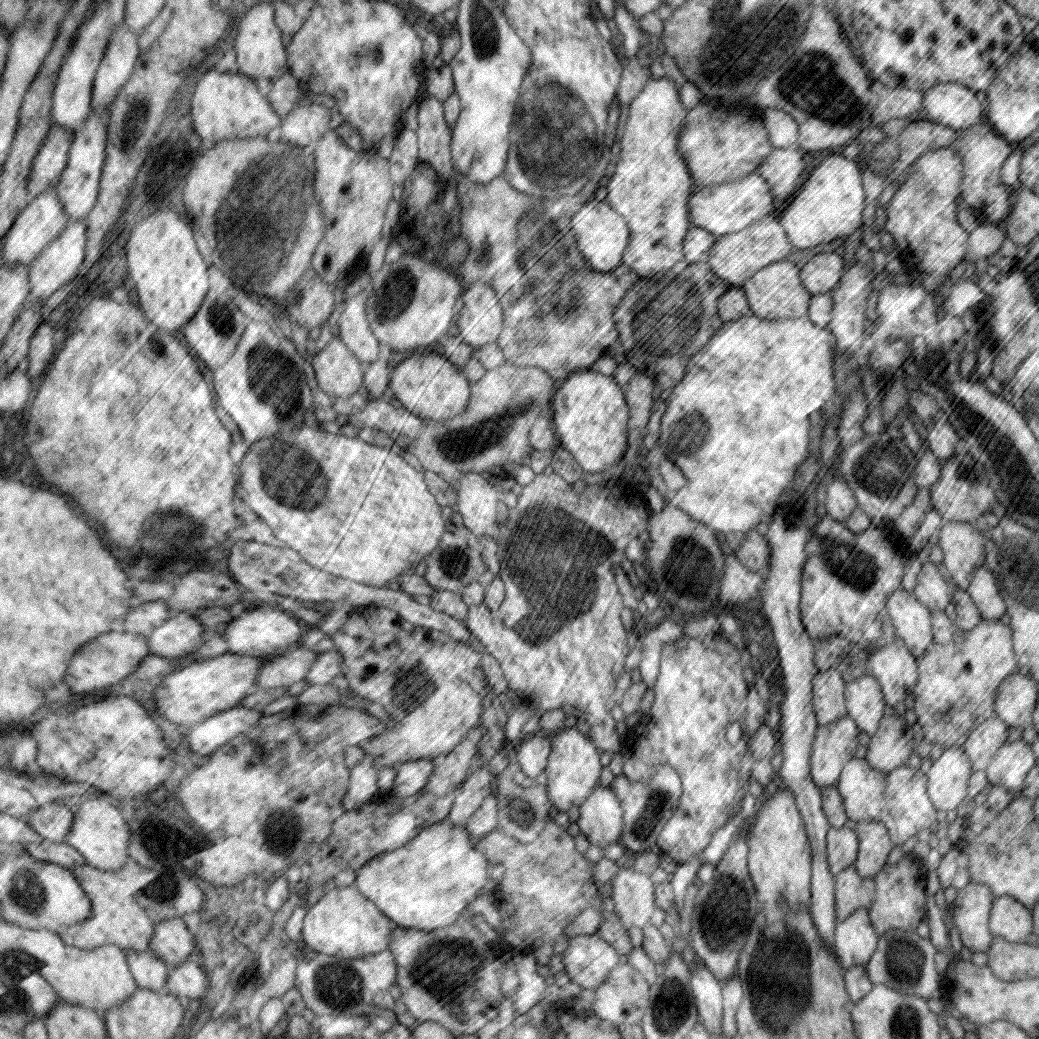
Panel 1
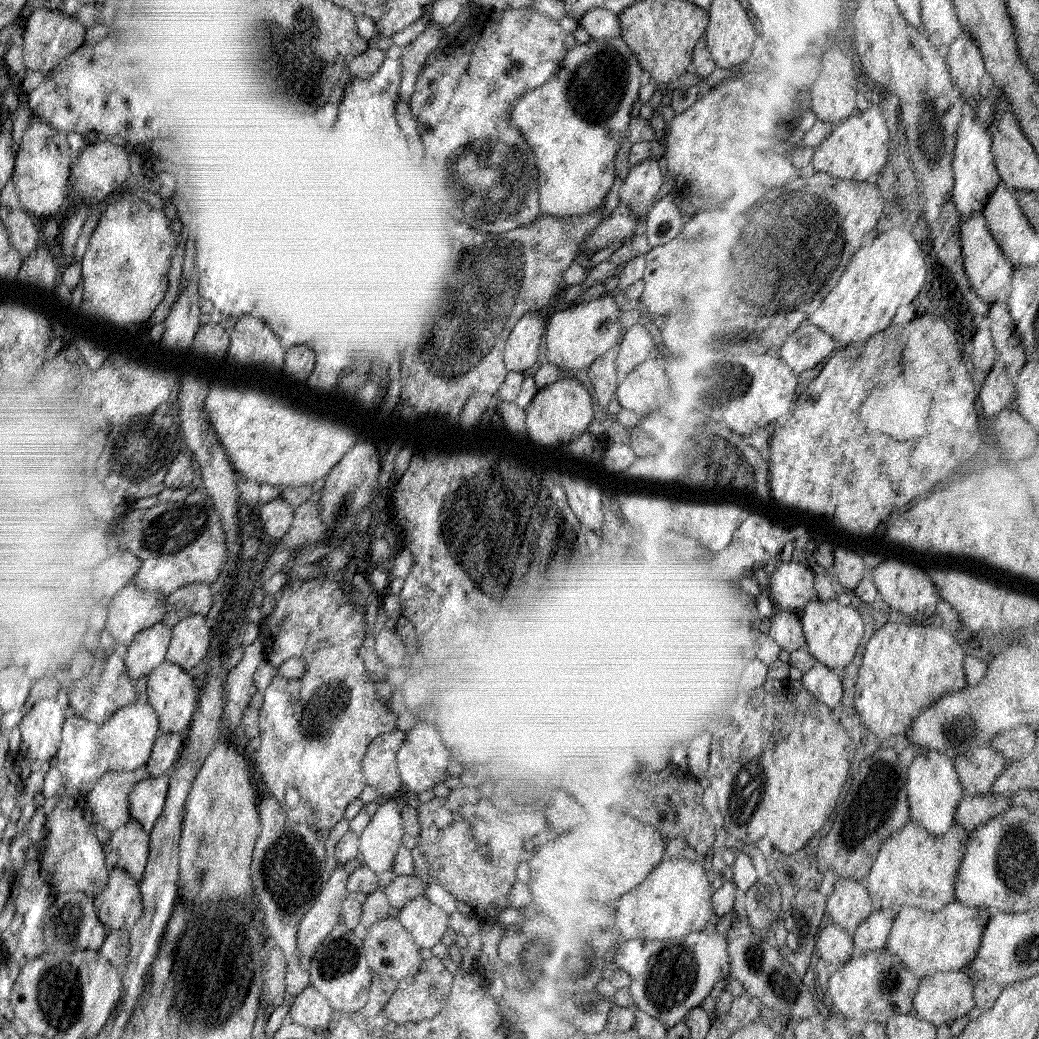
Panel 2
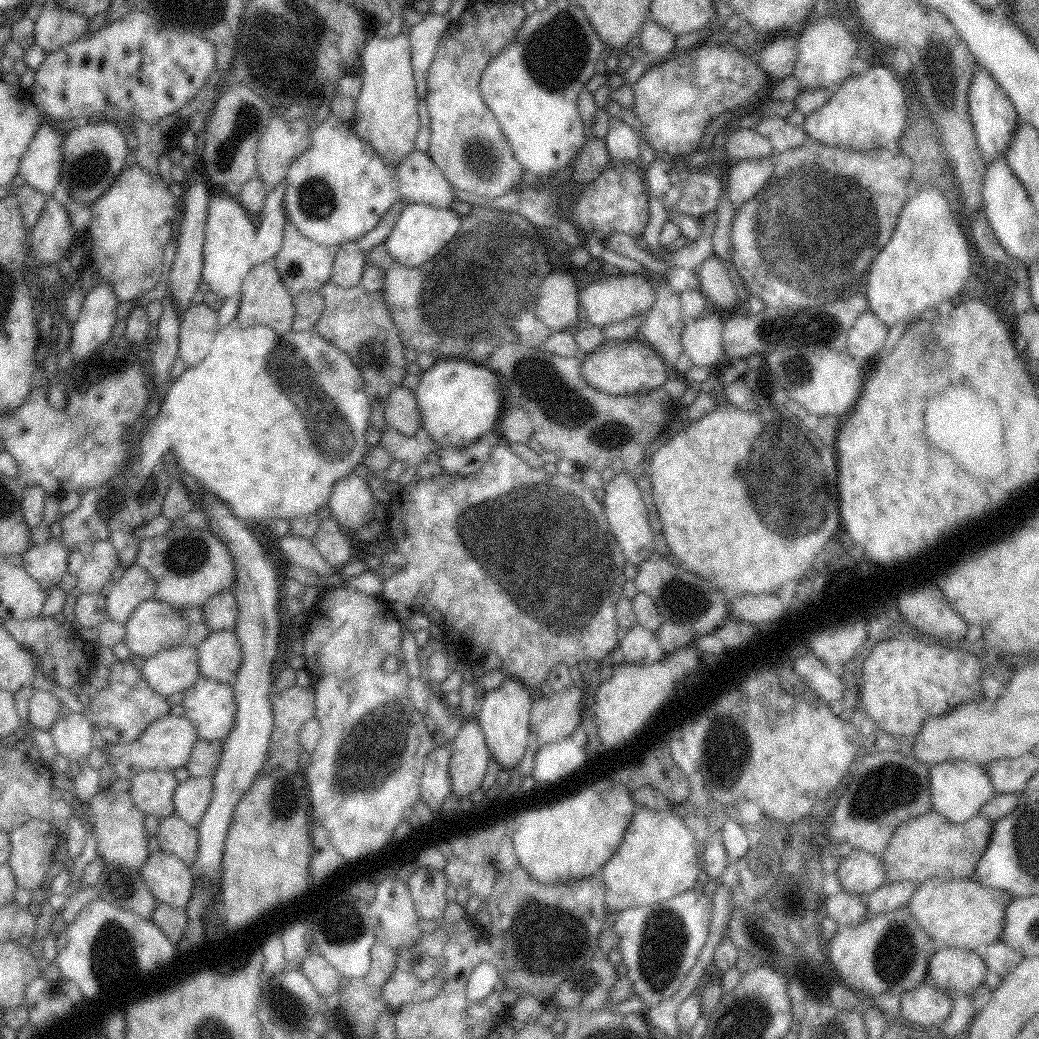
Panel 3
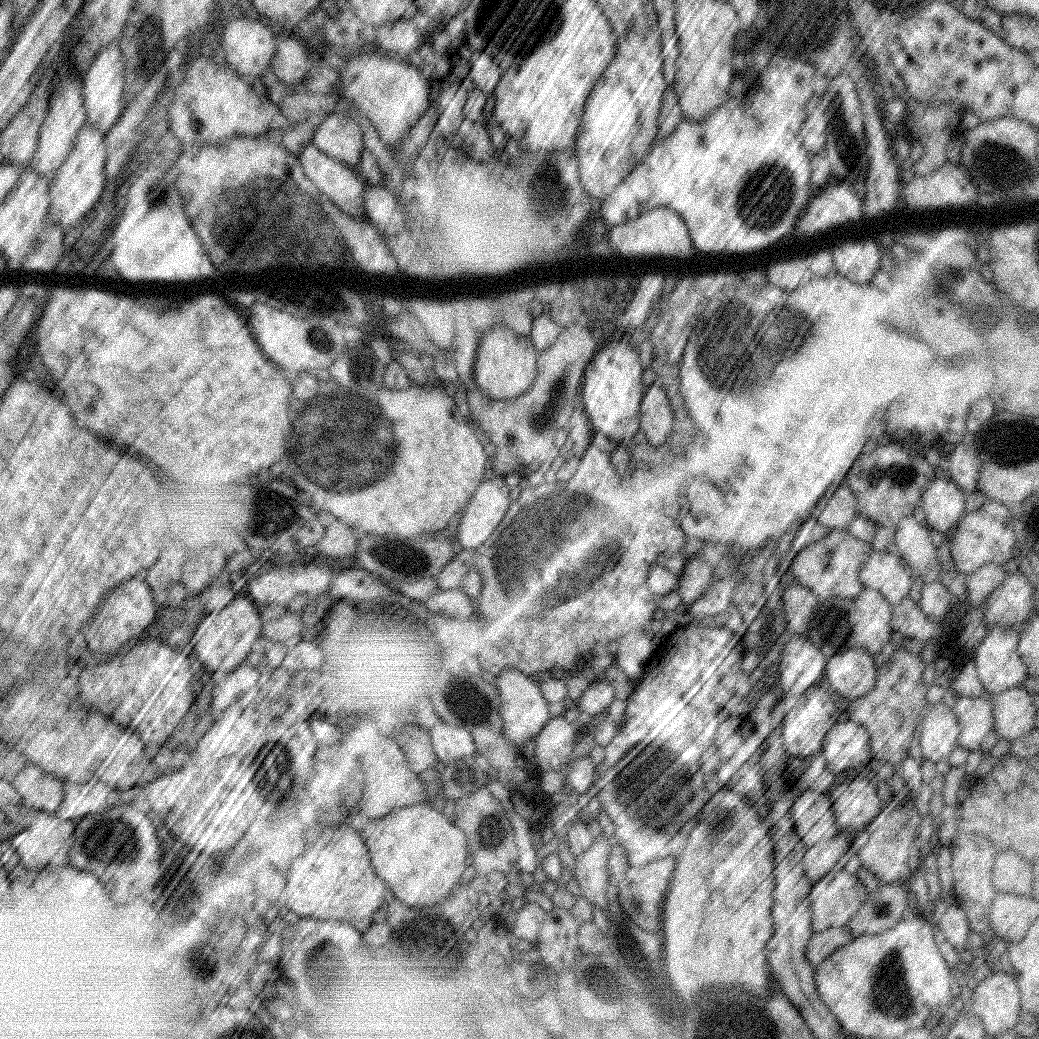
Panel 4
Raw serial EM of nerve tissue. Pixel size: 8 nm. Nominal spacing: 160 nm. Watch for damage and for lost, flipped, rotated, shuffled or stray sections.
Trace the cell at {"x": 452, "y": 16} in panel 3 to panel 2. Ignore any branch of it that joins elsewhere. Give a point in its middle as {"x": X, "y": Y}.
{"x": 414, "y": 56}

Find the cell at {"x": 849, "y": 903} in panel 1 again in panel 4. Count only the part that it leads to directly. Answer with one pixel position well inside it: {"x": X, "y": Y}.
{"x": 830, "y": 856}

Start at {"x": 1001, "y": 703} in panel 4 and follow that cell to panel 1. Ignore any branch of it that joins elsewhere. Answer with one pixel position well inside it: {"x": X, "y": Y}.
{"x": 1010, "y": 764}

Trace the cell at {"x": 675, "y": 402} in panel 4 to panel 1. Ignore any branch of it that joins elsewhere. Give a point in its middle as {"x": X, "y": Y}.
{"x": 666, "y": 317}

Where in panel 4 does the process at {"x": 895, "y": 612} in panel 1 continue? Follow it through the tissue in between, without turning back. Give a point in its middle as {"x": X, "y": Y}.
{"x": 887, "y": 576}

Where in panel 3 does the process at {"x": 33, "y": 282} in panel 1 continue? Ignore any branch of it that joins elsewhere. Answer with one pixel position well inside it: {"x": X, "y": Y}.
{"x": 1009, "y": 207}

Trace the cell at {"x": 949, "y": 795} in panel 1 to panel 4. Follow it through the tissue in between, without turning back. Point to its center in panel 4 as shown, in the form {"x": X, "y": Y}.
{"x": 939, "y": 734}

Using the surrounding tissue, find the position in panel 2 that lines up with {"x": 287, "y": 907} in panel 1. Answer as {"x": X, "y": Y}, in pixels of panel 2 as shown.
{"x": 727, "y": 889}

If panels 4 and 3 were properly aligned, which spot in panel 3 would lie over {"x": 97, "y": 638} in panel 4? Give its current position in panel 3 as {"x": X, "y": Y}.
{"x": 964, "y": 625}

